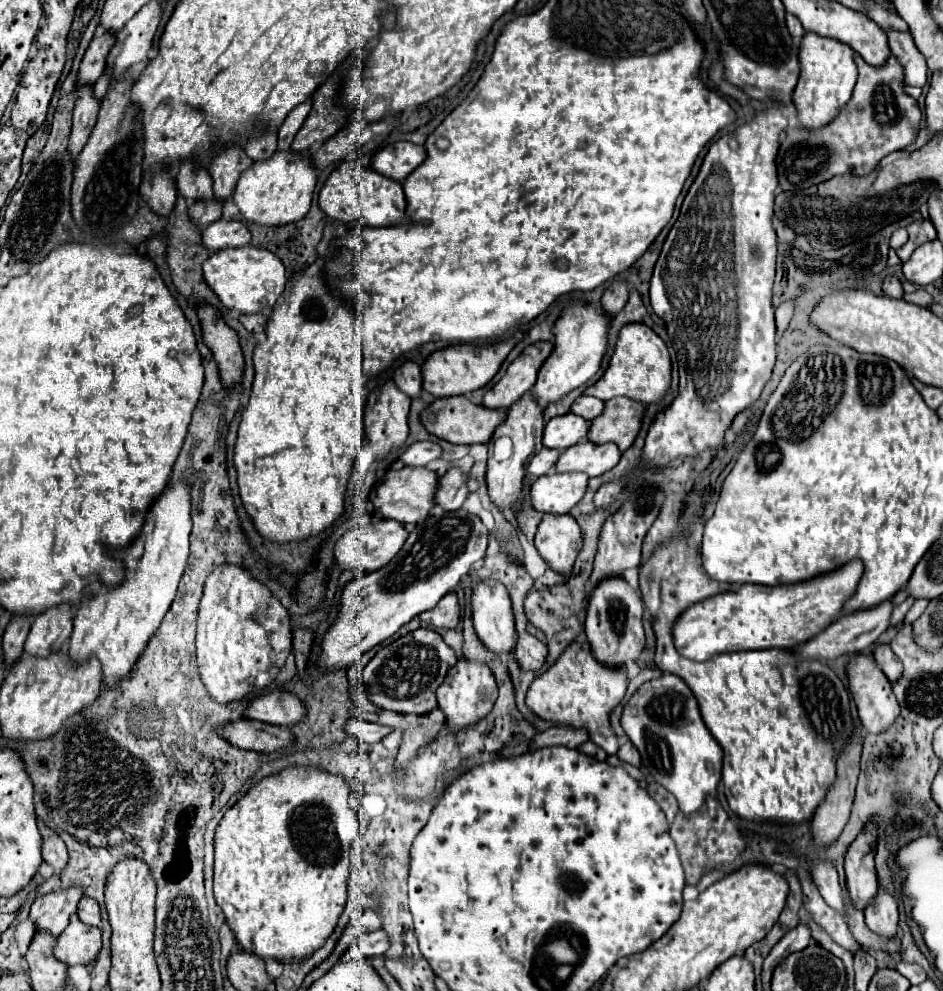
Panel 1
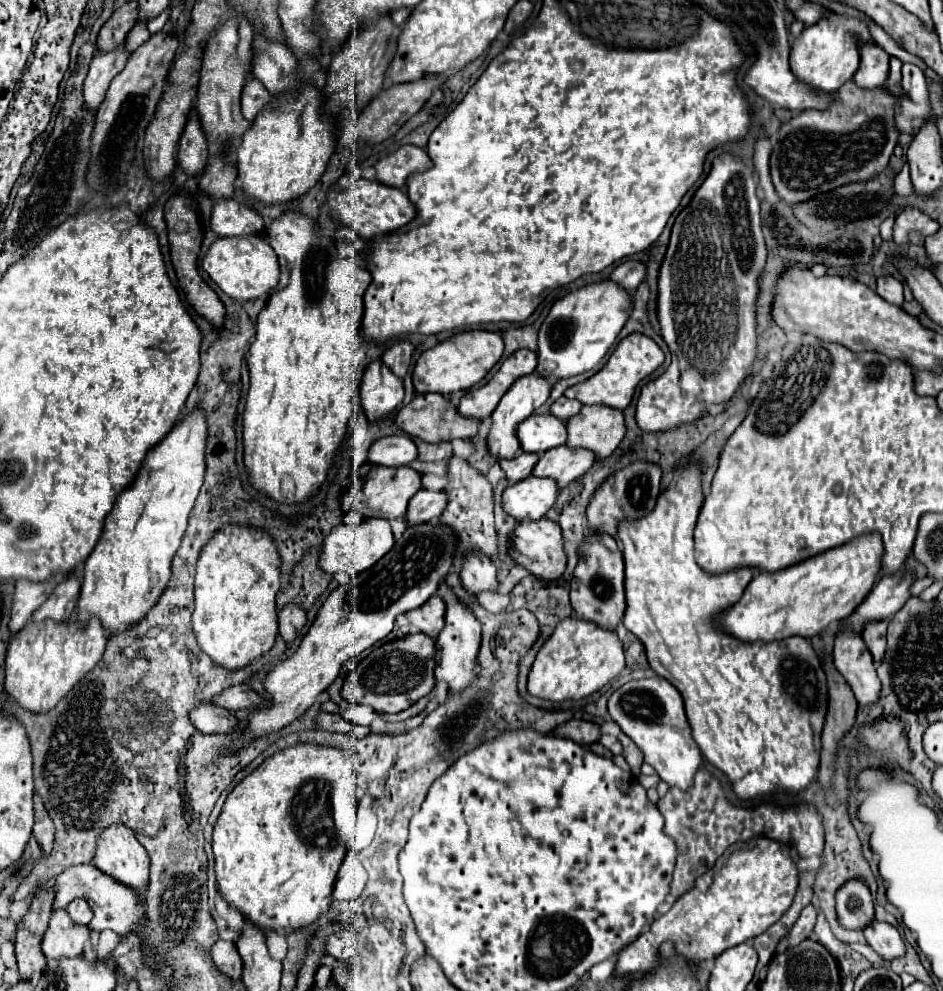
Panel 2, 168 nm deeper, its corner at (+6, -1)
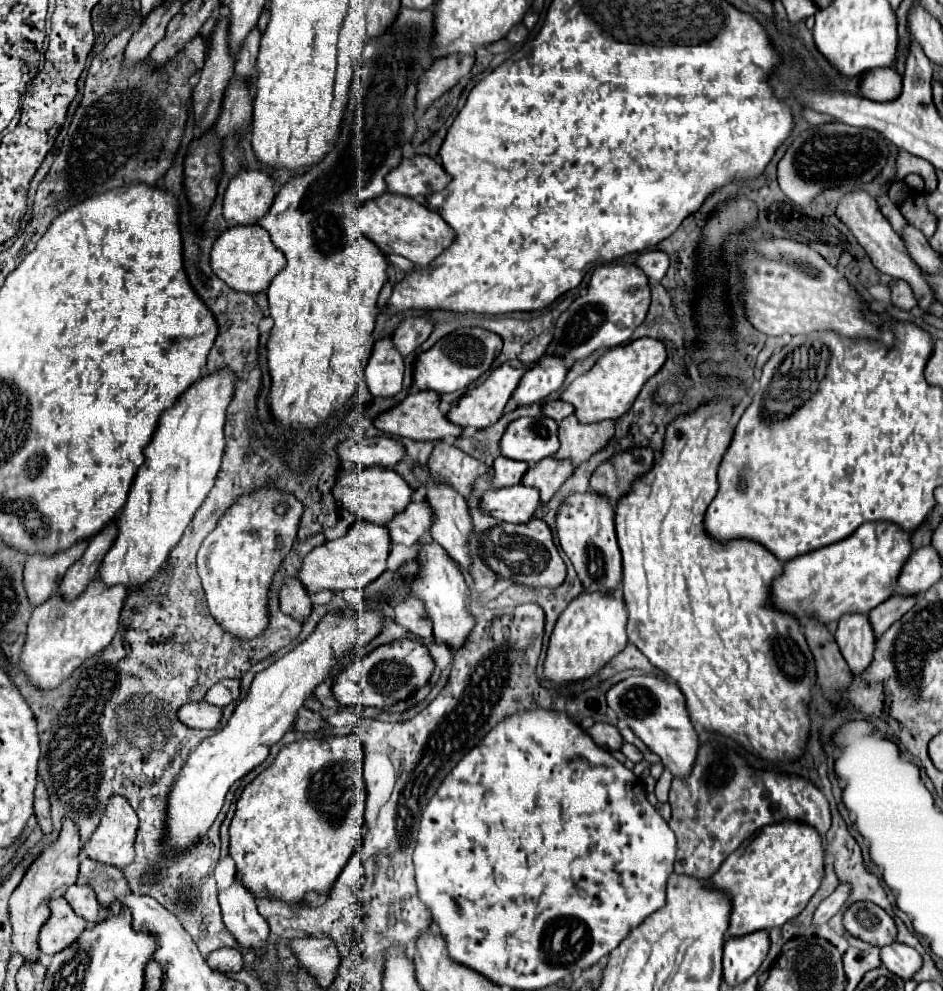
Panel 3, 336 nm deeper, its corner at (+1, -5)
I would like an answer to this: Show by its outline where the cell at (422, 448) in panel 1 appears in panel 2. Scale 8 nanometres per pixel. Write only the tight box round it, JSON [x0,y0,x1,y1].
[368,436,418,468]

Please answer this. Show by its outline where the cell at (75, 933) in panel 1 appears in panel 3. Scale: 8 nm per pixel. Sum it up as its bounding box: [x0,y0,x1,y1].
[39,898,87,956]

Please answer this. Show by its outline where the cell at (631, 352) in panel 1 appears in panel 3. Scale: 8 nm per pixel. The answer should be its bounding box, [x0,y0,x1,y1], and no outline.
[561,338,667,424]

